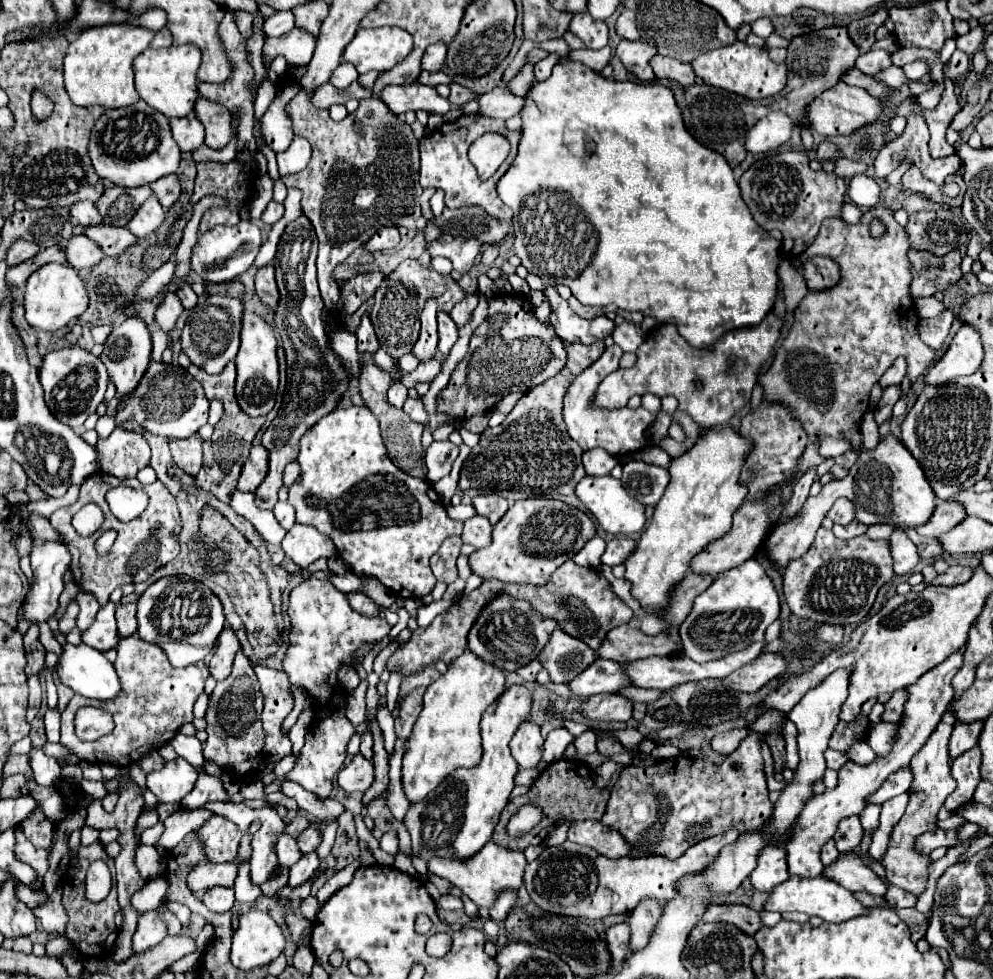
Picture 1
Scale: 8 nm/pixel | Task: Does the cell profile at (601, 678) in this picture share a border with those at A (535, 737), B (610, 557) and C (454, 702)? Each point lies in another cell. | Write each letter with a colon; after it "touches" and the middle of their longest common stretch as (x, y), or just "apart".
A: apart
B: apart
C: apart

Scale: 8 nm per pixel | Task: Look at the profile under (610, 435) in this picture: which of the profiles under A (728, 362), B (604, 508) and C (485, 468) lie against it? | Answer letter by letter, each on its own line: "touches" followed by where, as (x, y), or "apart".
A: touches (596, 393)
B: apart
C: touches (564, 397)

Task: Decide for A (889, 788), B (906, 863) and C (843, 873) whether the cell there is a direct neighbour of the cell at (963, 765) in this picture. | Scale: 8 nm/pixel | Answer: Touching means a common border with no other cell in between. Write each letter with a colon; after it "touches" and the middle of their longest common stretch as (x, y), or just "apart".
A: apart
B: touches (954, 780)
C: apart

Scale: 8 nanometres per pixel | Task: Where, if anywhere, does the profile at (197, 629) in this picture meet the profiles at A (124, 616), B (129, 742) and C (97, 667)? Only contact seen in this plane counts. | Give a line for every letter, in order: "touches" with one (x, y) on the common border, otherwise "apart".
A: touches (136, 618)
B: touches (166, 653)
C: apart

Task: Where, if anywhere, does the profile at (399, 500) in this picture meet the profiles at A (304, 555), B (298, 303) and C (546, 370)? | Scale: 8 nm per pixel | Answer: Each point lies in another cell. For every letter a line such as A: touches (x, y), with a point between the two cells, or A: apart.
A: touches (320, 532)
B: touches (310, 428)
C: apart

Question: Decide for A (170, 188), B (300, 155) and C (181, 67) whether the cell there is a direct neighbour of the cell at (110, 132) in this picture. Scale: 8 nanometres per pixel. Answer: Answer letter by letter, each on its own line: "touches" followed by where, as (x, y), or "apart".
A: touches (162, 177)
B: apart
C: touches (155, 108)

